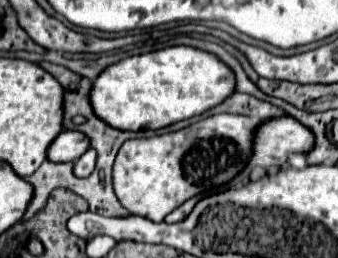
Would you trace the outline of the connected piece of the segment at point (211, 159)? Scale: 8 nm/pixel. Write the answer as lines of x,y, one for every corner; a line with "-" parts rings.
218,114
178,132
126,140
114,162
114,192
130,214
162,222
188,198
234,180
250,162
258,126
248,116

